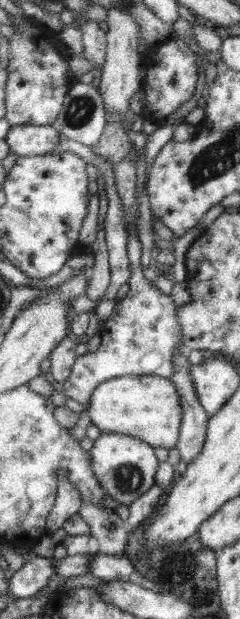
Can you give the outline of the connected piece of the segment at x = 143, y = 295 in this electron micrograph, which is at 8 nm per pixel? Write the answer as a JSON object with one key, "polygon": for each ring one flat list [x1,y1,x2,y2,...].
{"polygon":[[129,234,127,254,130,260,129,291,125,298,117,300,113,313,100,329,101,345,95,352,77,356,70,376,63,382,63,394,87,405,89,397,101,382,126,375,154,375,172,378,174,353,183,350,182,330,171,295,156,290,152,282,142,274,142,243,138,235]]}

